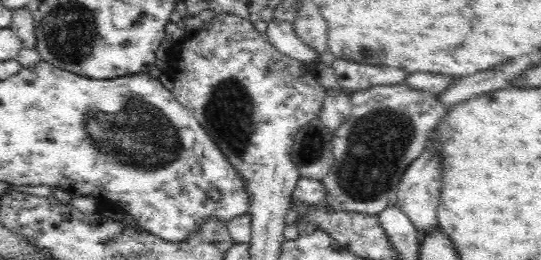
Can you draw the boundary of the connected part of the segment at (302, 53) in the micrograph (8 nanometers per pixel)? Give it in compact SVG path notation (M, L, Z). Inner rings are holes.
M273 18L271 21L267 21L265 34L267 34L271 45L280 54L297 59L309 66L314 66L314 59L317 59L318 55L299 40L291 22Z

